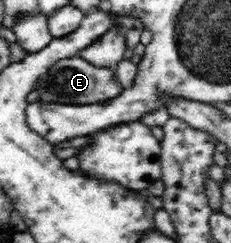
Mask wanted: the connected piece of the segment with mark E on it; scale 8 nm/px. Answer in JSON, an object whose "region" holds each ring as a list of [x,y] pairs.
{"region":[[[69,57],[58,60],[42,75],[35,89],[40,93],[39,100],[52,104],[97,104],[113,99],[122,92],[122,85],[113,78],[114,68],[97,67],[83,57]]]}

